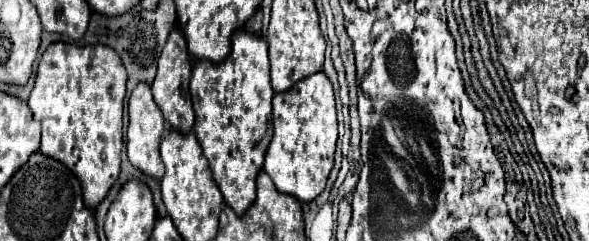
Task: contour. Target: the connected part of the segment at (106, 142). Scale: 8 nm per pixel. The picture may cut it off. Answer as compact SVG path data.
M52 43L38 65L36 83L28 99L34 119L42 123L40 153L64 163L82 183L84 203L96 209L120 175L122 103L126 71L110 47Z

